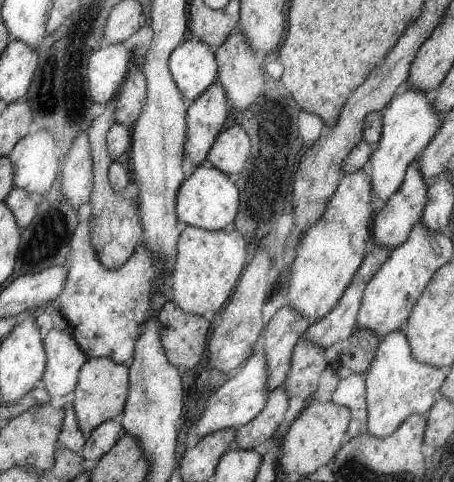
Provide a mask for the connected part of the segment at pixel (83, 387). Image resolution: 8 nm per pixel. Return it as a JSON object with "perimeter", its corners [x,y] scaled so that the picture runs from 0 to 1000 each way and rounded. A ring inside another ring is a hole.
{"perimeter":[[[194,743],[178,763],[172,797],[161,811],[159,844],[163,846],[172,882],[194,905],[220,880],[249,873],[275,851],[278,828],[284,822],[286,766],[242,743]]]}

